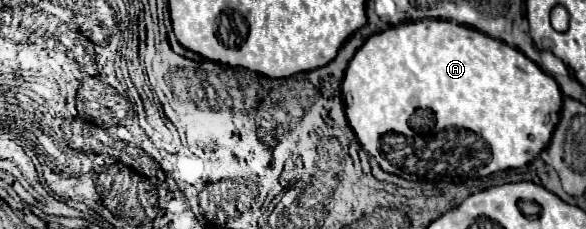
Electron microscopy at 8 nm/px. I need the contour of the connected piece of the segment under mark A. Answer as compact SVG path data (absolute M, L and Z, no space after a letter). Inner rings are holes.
M447 19L409 21L371 35L349 61L341 95L347 121L361 147L383 171L409 181L449 183L485 177L533 161L547 147L563 103L557 81L519 49Z

